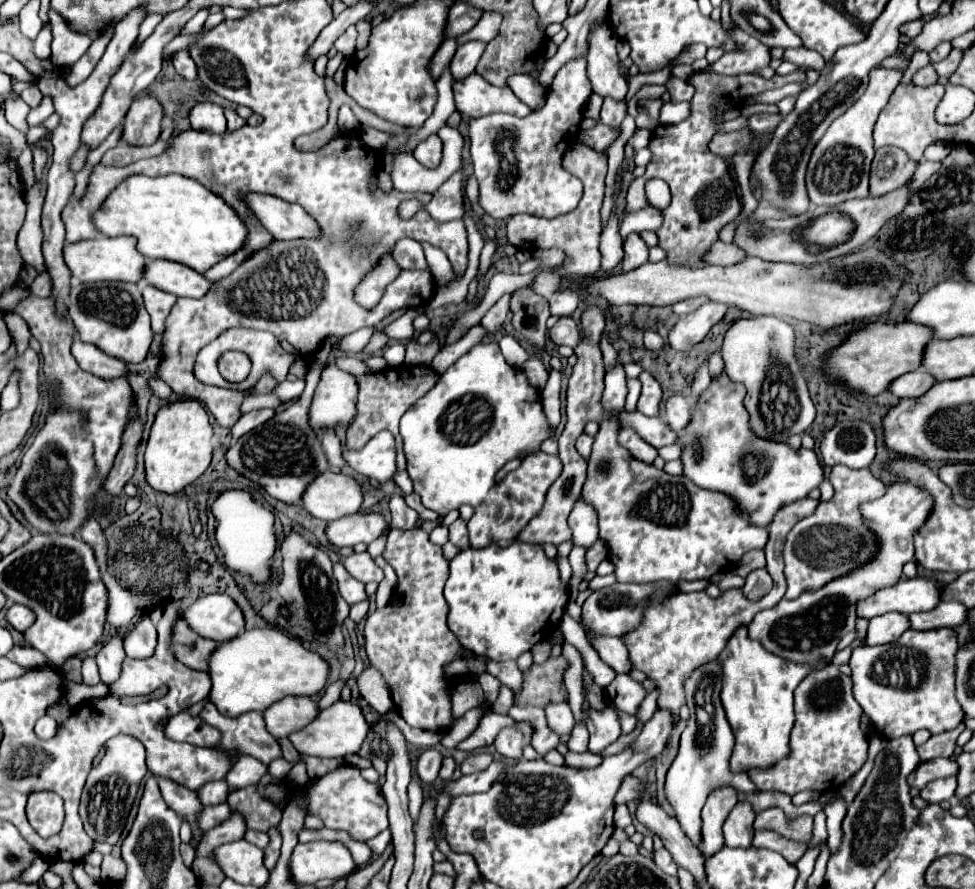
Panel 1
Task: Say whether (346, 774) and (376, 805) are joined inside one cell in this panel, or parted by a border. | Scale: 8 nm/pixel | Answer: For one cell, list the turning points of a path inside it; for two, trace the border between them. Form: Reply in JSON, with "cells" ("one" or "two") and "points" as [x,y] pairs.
{"cells":"one","points":[[358,780],[365,807]]}

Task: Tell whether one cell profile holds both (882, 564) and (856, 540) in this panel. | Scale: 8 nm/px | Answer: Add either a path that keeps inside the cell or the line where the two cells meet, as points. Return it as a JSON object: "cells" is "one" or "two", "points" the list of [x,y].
{"cells":"two","points":[[839,578],[849,575],[850,572],[857,570],[862,564],[869,563],[877,553],[875,534],[866,526],[859,511],[860,504],[867,502]]}

